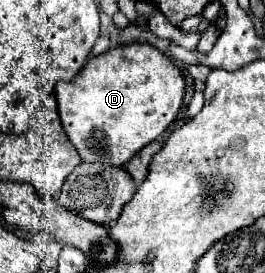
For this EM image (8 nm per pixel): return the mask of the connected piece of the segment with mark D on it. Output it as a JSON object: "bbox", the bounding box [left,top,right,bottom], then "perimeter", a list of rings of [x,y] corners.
{"bbox":[55,44,183,166],"perimeter":[[[119,44],[89,58],[73,82],[57,84],[55,94],[63,128],[83,162],[123,166],[141,148],[159,140],[175,120],[183,102],[183,74],[151,44]]]}

